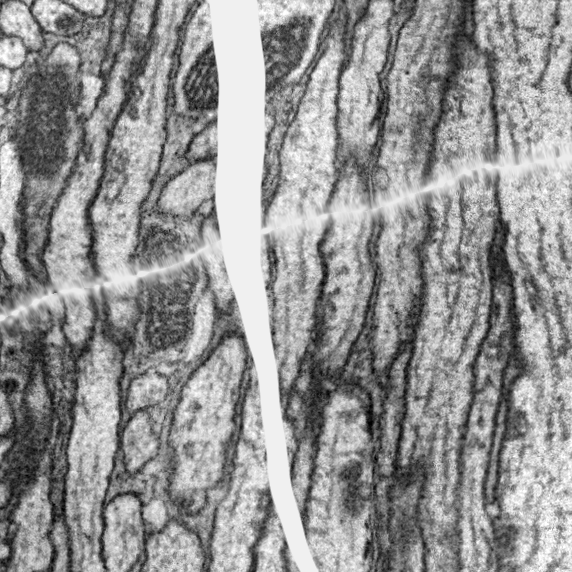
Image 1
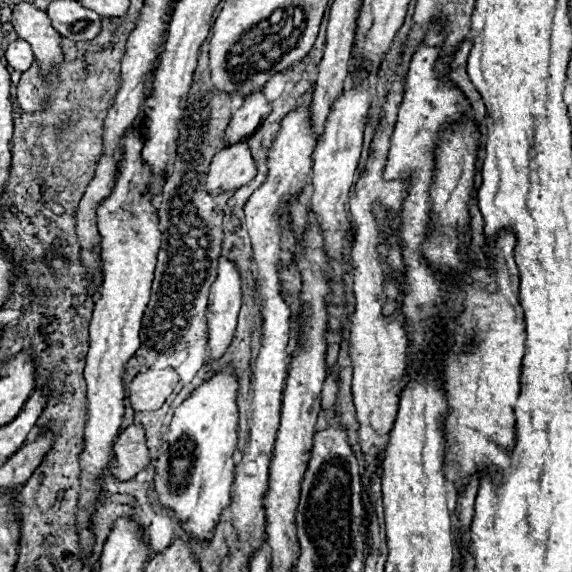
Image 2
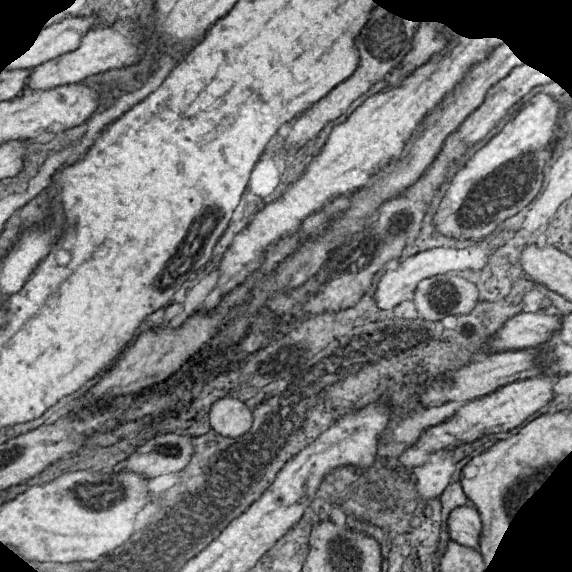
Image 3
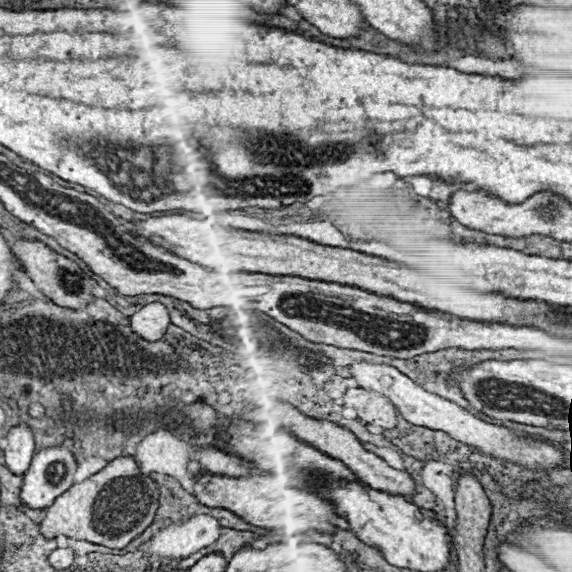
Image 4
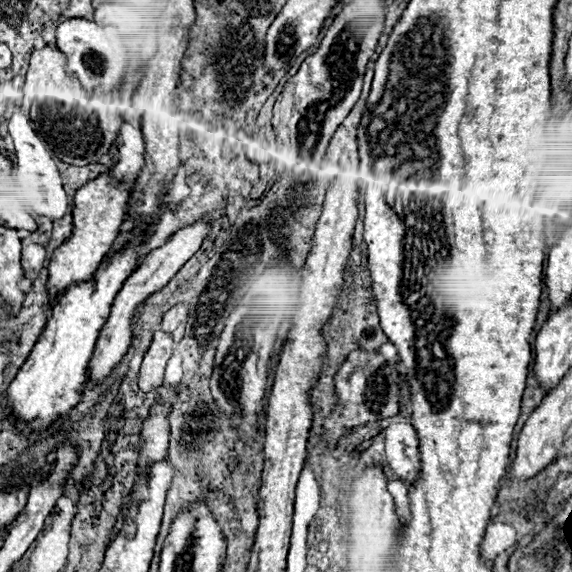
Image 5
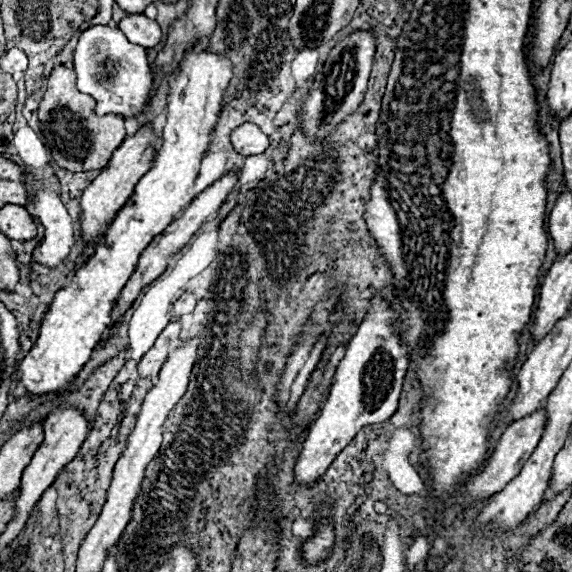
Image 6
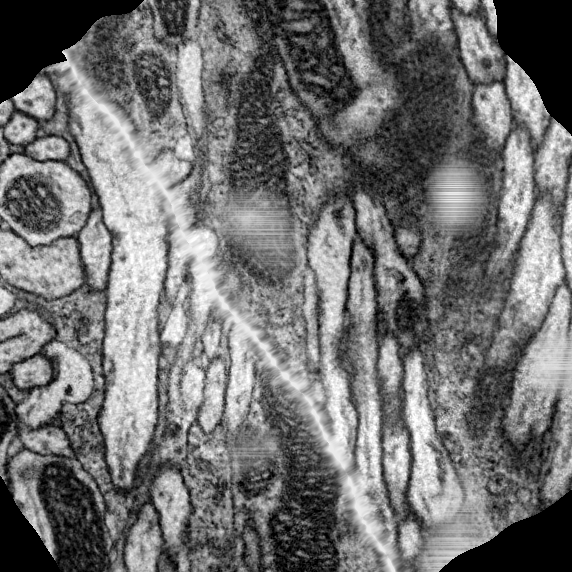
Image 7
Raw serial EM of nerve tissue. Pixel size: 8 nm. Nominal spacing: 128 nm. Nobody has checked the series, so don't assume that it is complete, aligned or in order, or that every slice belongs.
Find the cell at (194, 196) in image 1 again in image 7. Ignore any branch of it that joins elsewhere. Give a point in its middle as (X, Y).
(168, 173)

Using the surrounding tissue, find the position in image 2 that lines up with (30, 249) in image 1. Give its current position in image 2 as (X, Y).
(60, 243)

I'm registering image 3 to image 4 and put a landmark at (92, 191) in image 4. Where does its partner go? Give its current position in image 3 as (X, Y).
(87, 386)

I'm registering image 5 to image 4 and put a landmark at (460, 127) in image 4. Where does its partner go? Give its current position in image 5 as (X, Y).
(452, 464)

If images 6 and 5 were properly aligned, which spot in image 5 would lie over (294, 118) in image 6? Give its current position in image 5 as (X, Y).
(285, 120)

